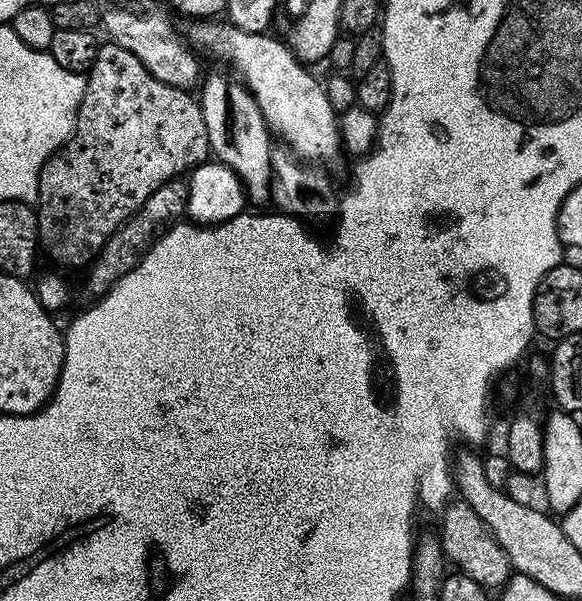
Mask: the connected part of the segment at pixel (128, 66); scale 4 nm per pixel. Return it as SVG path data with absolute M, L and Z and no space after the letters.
M112 41L104 42L99 48L86 80L87 92L83 94L70 139L56 150L55 154L48 159L47 164L39 171L39 197L37 200L39 242L45 255L47 251L48 257L56 259L63 267L84 266L83 268L86 268L106 247L112 233L122 223L126 223L136 211L139 211L141 205L145 205L145 201L149 201L149 197L153 193L157 193L157 189L161 189L161 185L165 185L171 179L186 176L194 171L200 163L208 162L209 156L212 154L200 100L190 91L182 91L173 85L165 85L165 81L157 81L153 77L153 73L149 73L149 69L145 69L145 65L141 65L141 61L137 61L137 57L133 57L133 53L128 49L121 48Z

